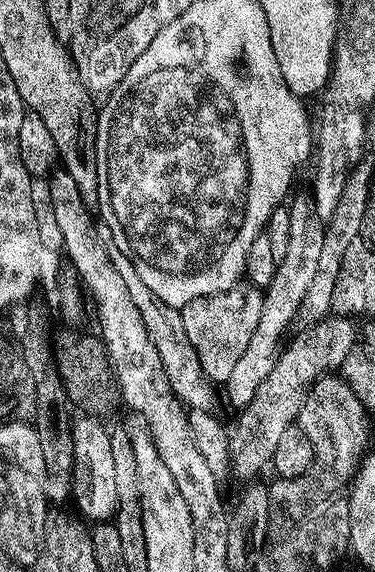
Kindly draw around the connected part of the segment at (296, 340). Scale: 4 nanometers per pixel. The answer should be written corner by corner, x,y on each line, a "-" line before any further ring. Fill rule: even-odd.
326,316
313,327
298,329
288,339
271,372
259,392
253,394
251,404
242,407
237,418
237,427
229,434
229,466
232,469
245,470
248,466
268,467
273,460
276,445
283,431
297,419
305,391
322,377
323,372
340,367
347,348
359,340
357,330
345,316

